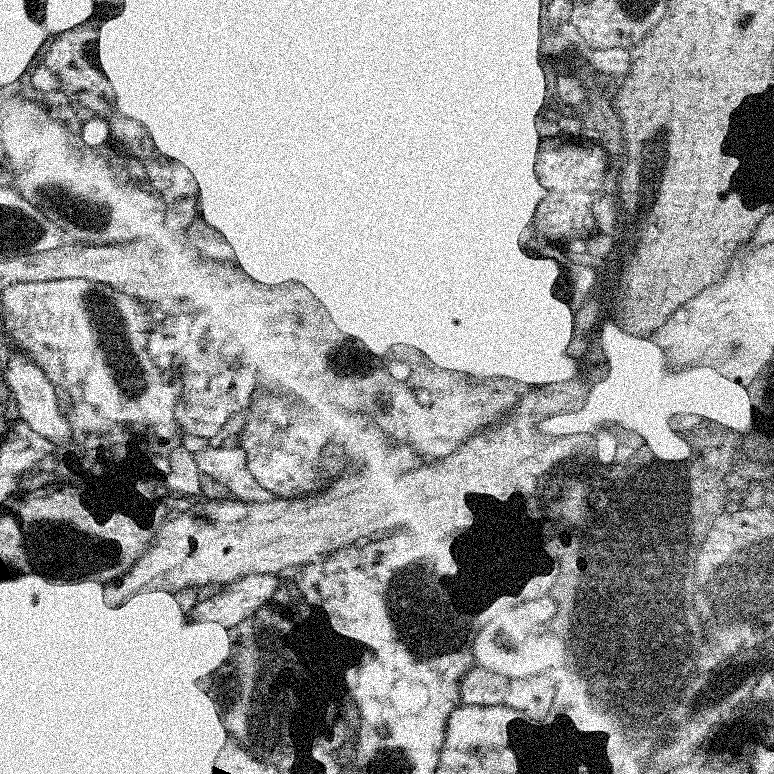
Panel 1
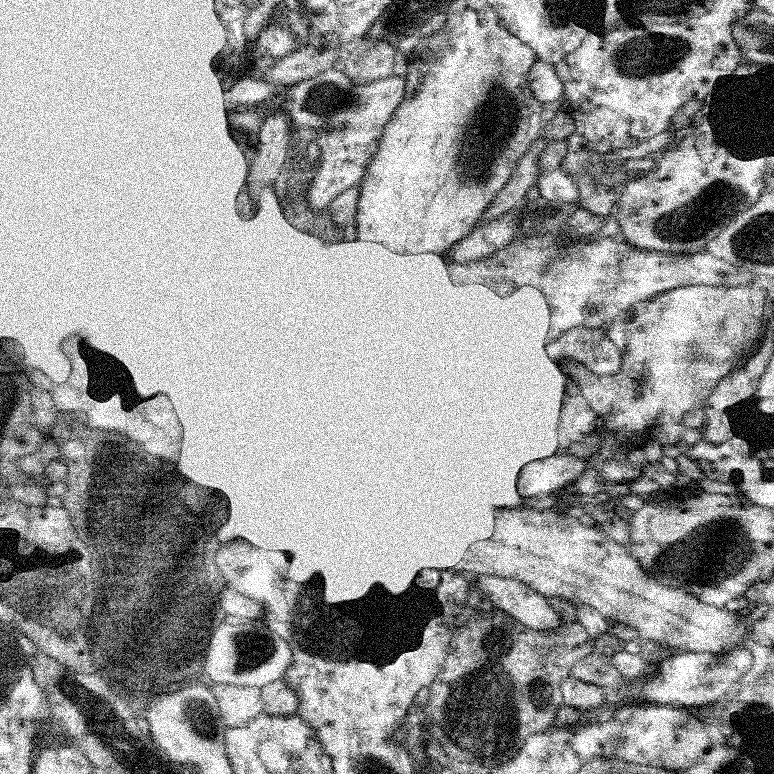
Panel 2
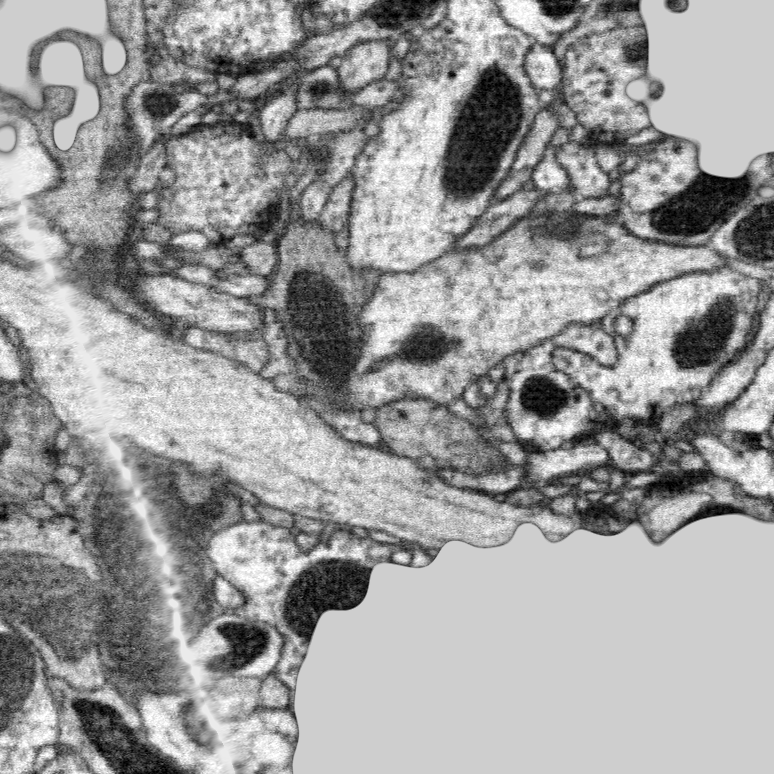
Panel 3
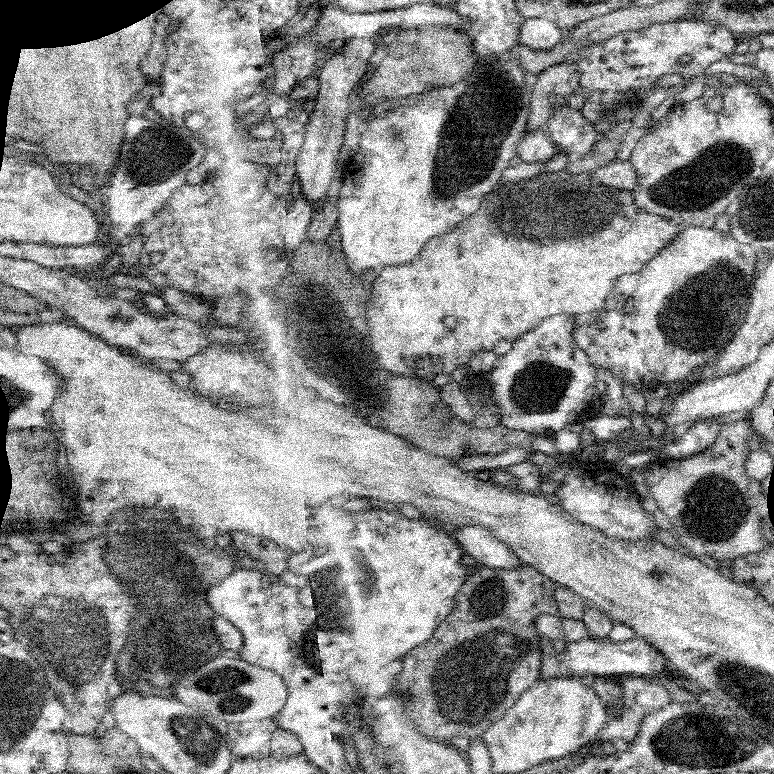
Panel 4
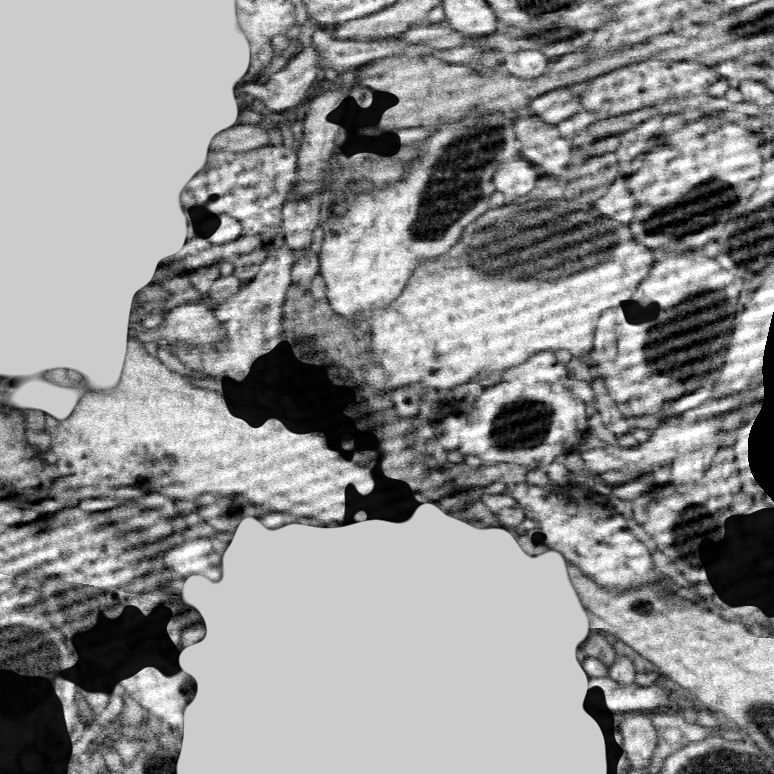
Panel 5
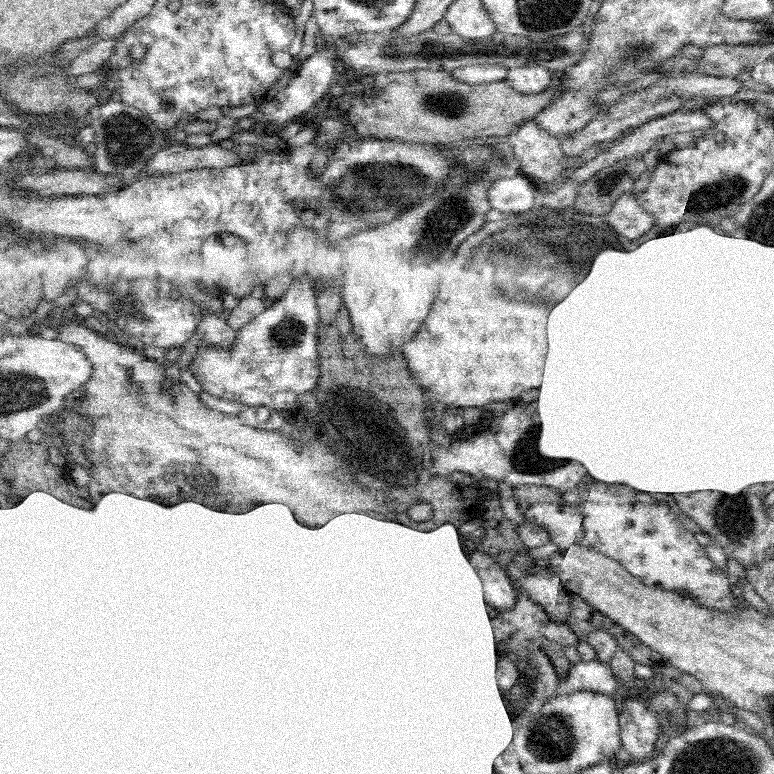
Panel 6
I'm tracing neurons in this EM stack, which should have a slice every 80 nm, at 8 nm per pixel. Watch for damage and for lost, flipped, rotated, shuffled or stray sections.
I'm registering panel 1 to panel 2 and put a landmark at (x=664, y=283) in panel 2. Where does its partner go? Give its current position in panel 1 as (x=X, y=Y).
(x=102, y=276)

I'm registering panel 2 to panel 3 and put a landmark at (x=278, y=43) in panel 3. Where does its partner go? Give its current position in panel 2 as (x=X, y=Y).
(x=281, y=52)

